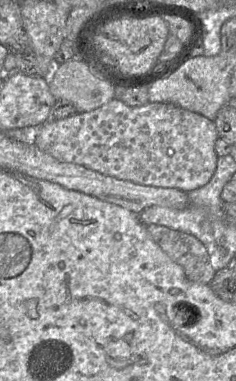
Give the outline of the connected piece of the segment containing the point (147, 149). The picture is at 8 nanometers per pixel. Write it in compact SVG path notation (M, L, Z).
M112 99L92 111L45 122L33 132L32 142L61 162L82 165L135 184L175 188L188 193L205 186L214 175L218 159L215 142L218 137L214 122L198 113L169 103L149 102L143 106L130 107L120 99Z

